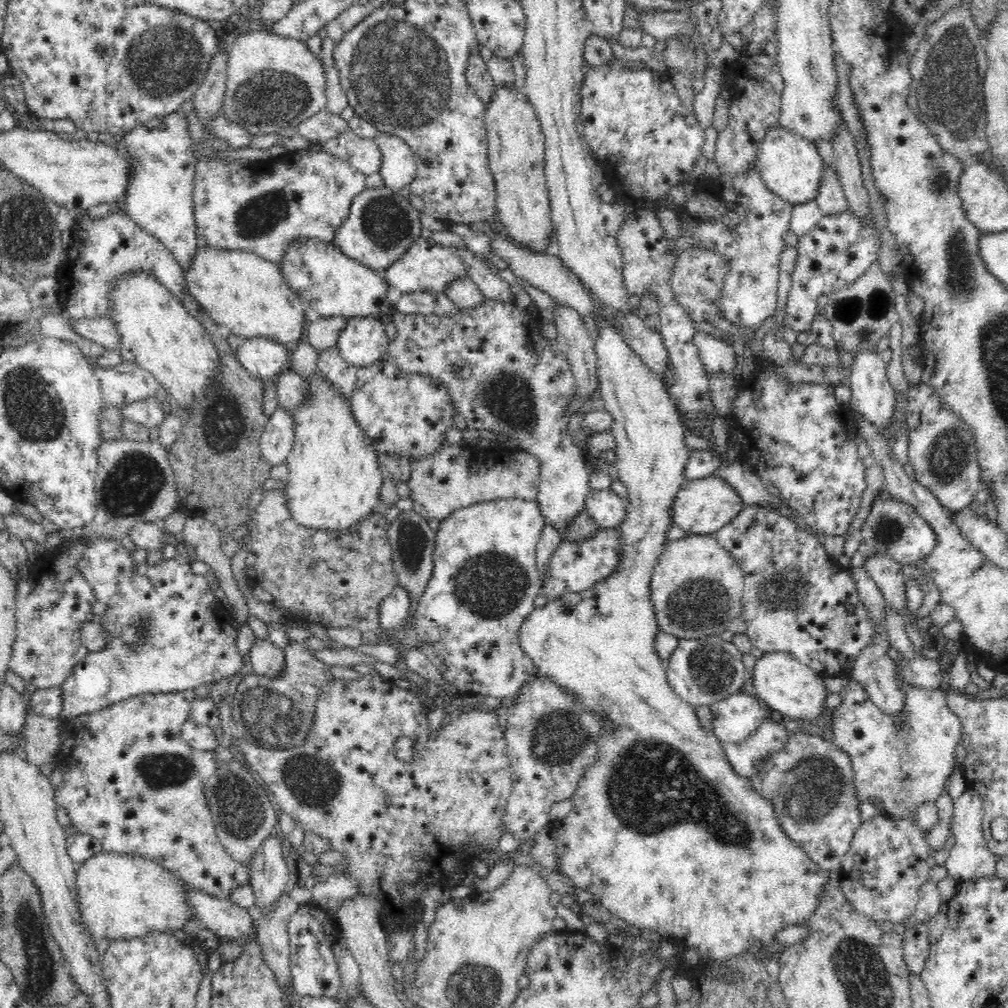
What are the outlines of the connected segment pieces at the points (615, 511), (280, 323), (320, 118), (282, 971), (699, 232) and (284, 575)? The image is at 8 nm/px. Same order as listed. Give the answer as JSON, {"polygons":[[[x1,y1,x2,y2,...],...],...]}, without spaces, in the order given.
{"polygons":[[[612,490,589,491,585,499,586,511,603,529,619,527,626,517,628,502]],[[209,245,198,248,190,266,184,270,185,286,196,302,214,319,216,324,227,326,240,339,261,336,280,344,298,342,305,334,306,306,283,279,279,265,246,251,222,251]],[[324,109,316,116,302,121,296,128,297,133,307,138,311,143,325,143,349,129,349,124,340,116,334,116]],[[283,898,276,902,272,912,262,912,255,920,257,943,261,945,263,960,282,989,284,1004,297,1000,297,993,291,984,288,921,298,907,296,901]],[[750,164,746,173,738,176,719,174,717,178,704,176,692,186,690,200,676,211,682,221,682,236,693,236,697,244,692,248,706,248,722,255,730,265,724,280,724,288,720,292,720,314,728,322,750,327,760,327,764,320,774,317,776,310,776,291,778,288,778,272,780,272,780,252,788,246,782,235,790,230,793,204,780,198,766,188,760,178,755,164]],[[284,488,268,490,253,514,251,554,245,558,247,577,252,587,260,587,272,595,273,604,289,612,291,619,320,623,325,627,356,628,366,645,378,645,384,641,383,628,379,623,379,608,399,581,392,567,392,543,388,538,388,522,381,513,374,512,354,528,346,530,313,530,302,527,288,509]]]}

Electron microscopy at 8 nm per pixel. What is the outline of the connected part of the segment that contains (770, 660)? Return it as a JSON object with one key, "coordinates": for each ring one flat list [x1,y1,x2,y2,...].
{"coordinates":[[770,651,756,661,752,671,752,682,756,698,764,700,766,706,778,710,783,716,804,719,808,725,827,708,824,676,796,660,790,653]]}

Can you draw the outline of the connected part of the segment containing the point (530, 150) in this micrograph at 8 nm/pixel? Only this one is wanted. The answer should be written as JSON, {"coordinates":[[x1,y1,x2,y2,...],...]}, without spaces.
{"coordinates":[[496,85,492,100,486,108,484,116,487,130,489,169,495,180,496,210,498,218,505,226,506,237,516,240,529,250,550,252,554,245,550,243,550,233,554,231,551,217,550,193,545,179,545,136,537,113,527,97,515,85]]}

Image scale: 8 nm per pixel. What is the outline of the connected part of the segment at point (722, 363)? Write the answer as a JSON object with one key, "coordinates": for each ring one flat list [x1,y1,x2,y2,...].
{"coordinates":[[695,331,694,344,698,347,699,357,709,374,717,372,733,374,736,353,730,345,704,331]]}

